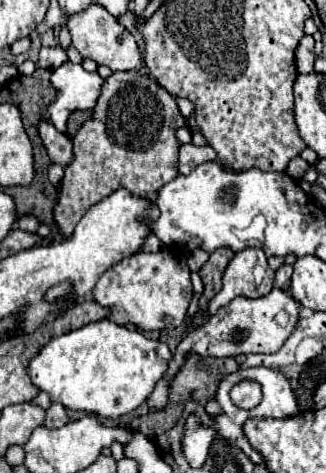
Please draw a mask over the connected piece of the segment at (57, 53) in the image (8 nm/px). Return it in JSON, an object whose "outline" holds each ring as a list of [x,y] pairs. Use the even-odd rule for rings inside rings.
{"outline":[[[56,45],[56,47],[50,47],[50,49],[40,49],[36,65],[42,67],[42,69],[56,69],[66,61],[68,61],[66,51],[60,45]]]}

